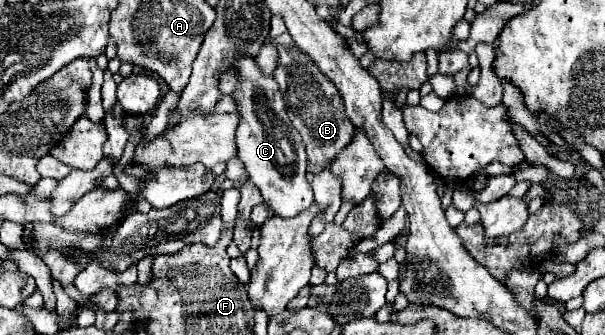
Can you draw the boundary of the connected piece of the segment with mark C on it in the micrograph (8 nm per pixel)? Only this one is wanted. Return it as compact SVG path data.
M243 56L237 60L237 70L241 74L241 86L233 92L237 100L237 112L241 116L237 128L237 148L239 160L245 164L249 180L261 190L265 206L281 218L295 218L303 210L313 206L313 188L305 178L307 172L307 152L299 132L293 128L285 112L285 102L281 98L279 86L273 76L261 74L255 60Z

